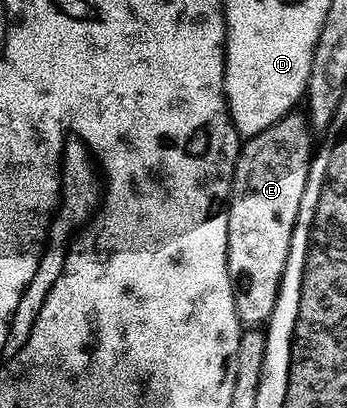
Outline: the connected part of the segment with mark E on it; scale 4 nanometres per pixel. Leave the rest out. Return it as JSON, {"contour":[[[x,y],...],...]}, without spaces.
{"contour":[[[299,113],[287,115],[257,138],[242,144],[229,213],[229,273],[235,284],[235,303],[240,322],[247,327],[268,324],[275,312],[278,295],[293,245],[295,226],[301,213],[313,160],[313,128]]]}

